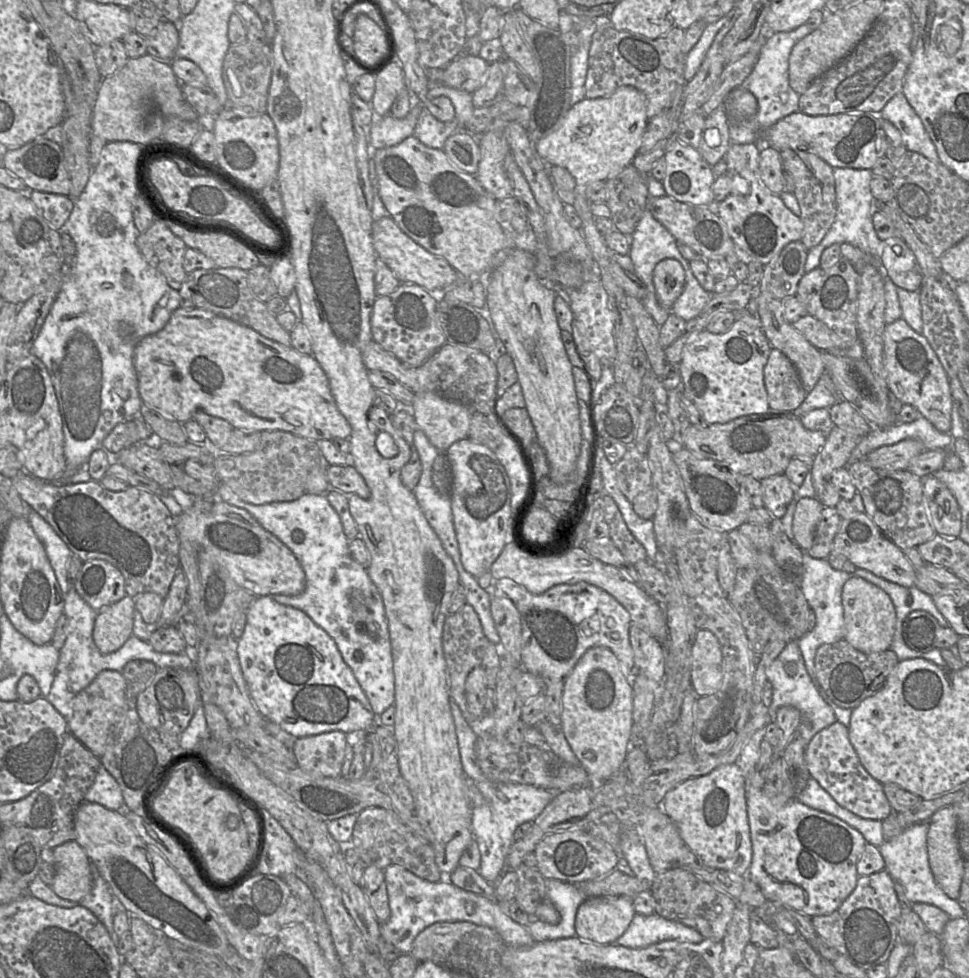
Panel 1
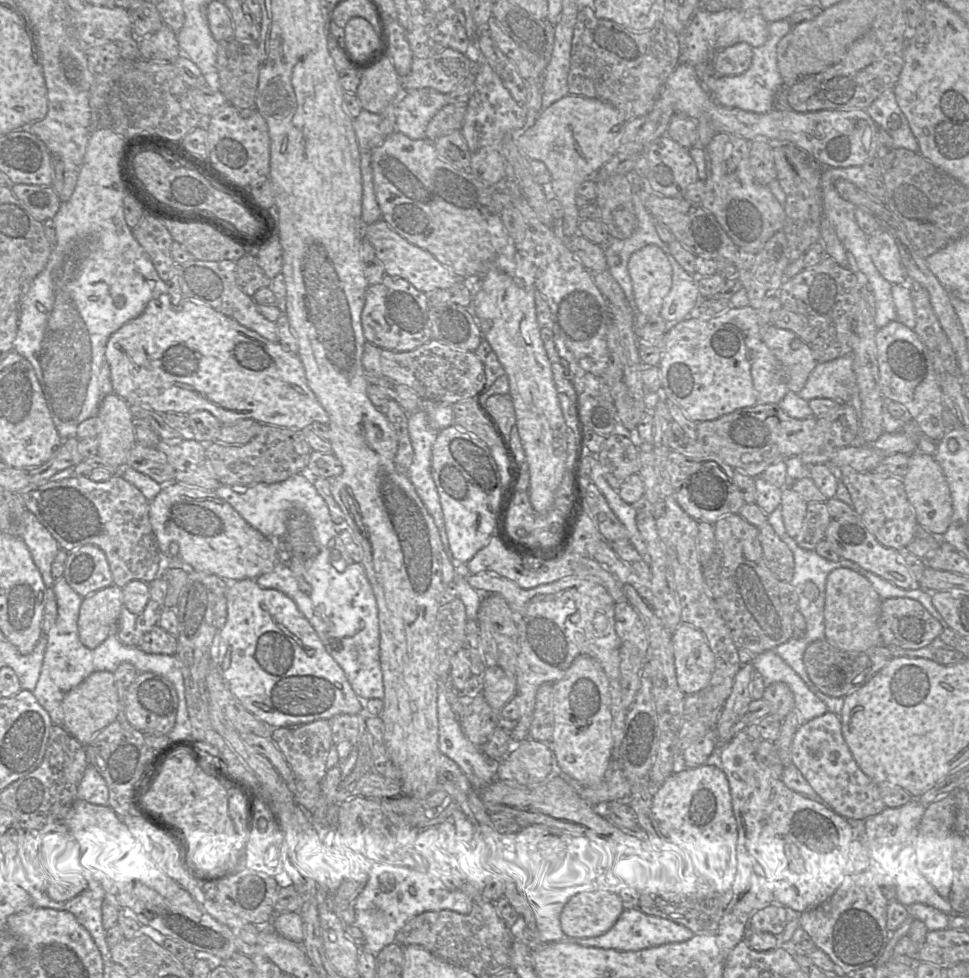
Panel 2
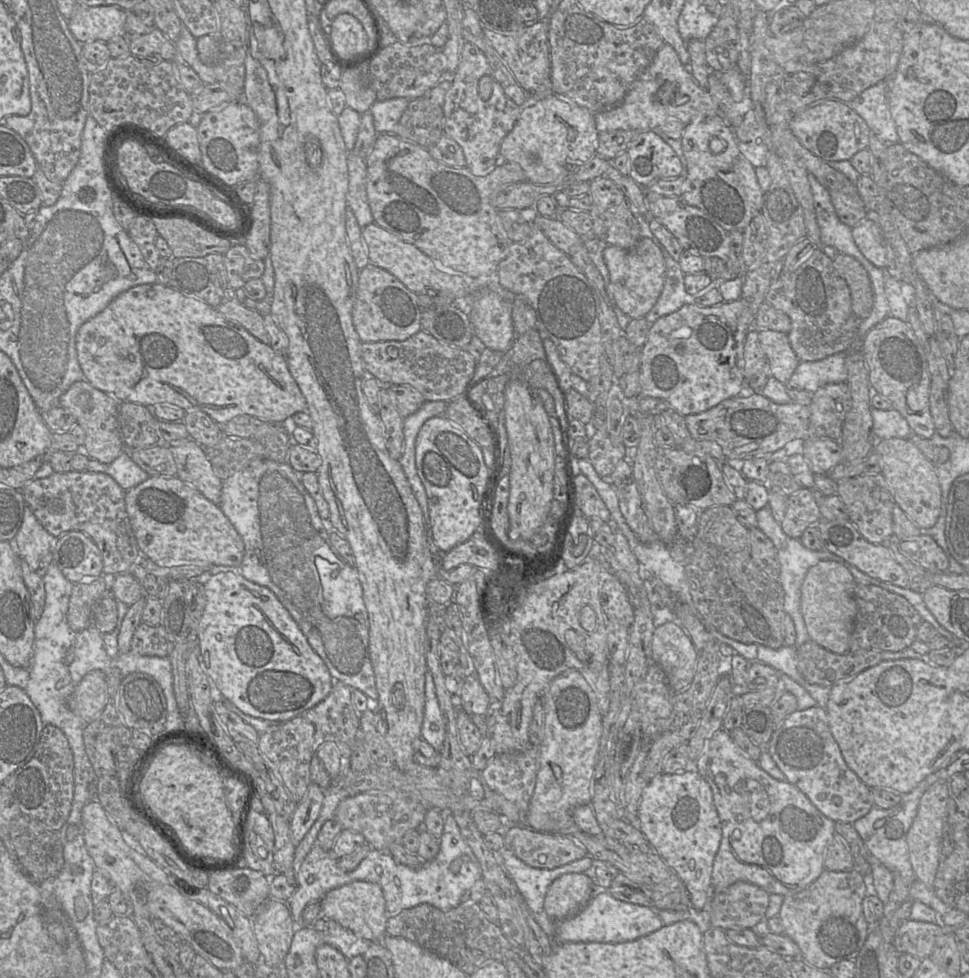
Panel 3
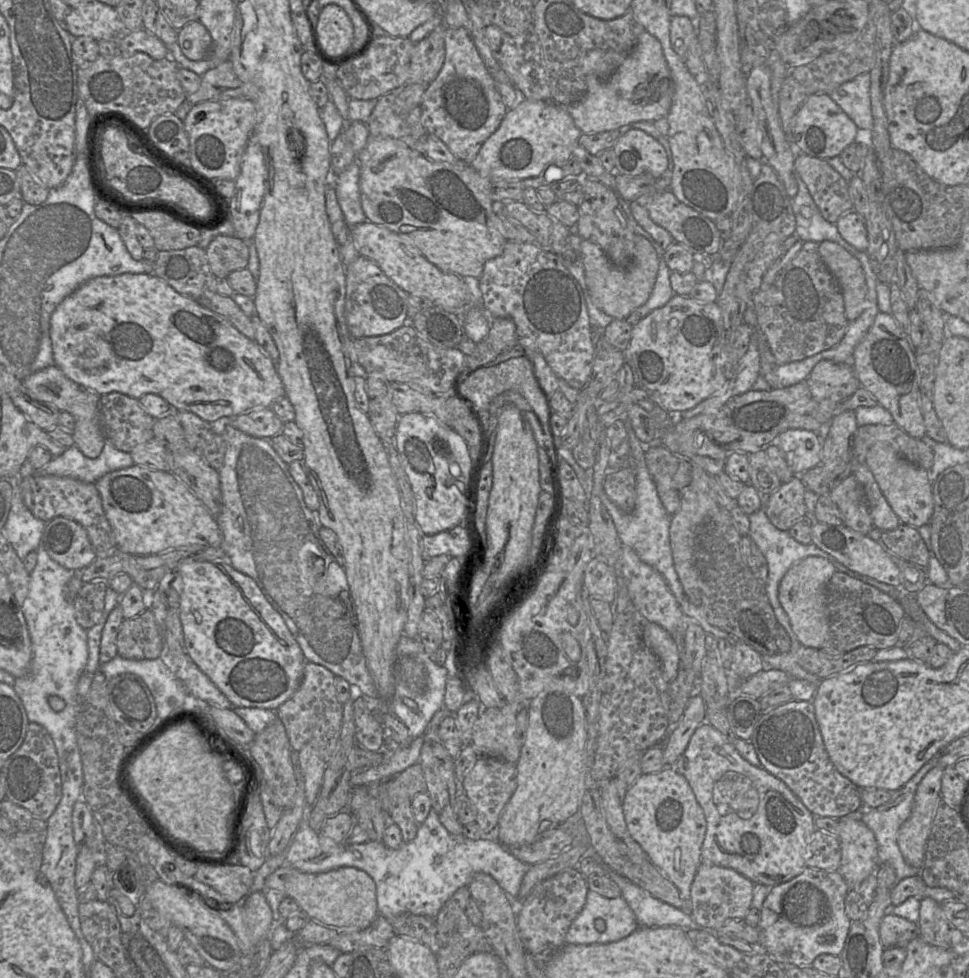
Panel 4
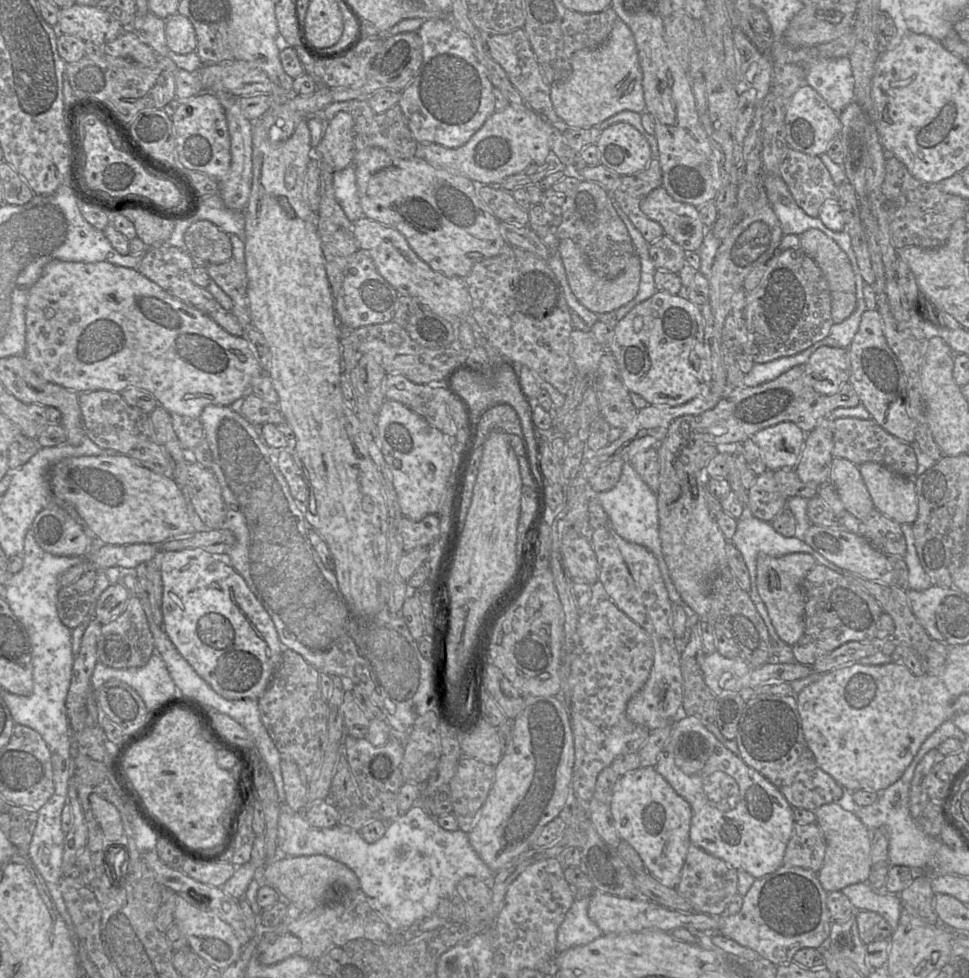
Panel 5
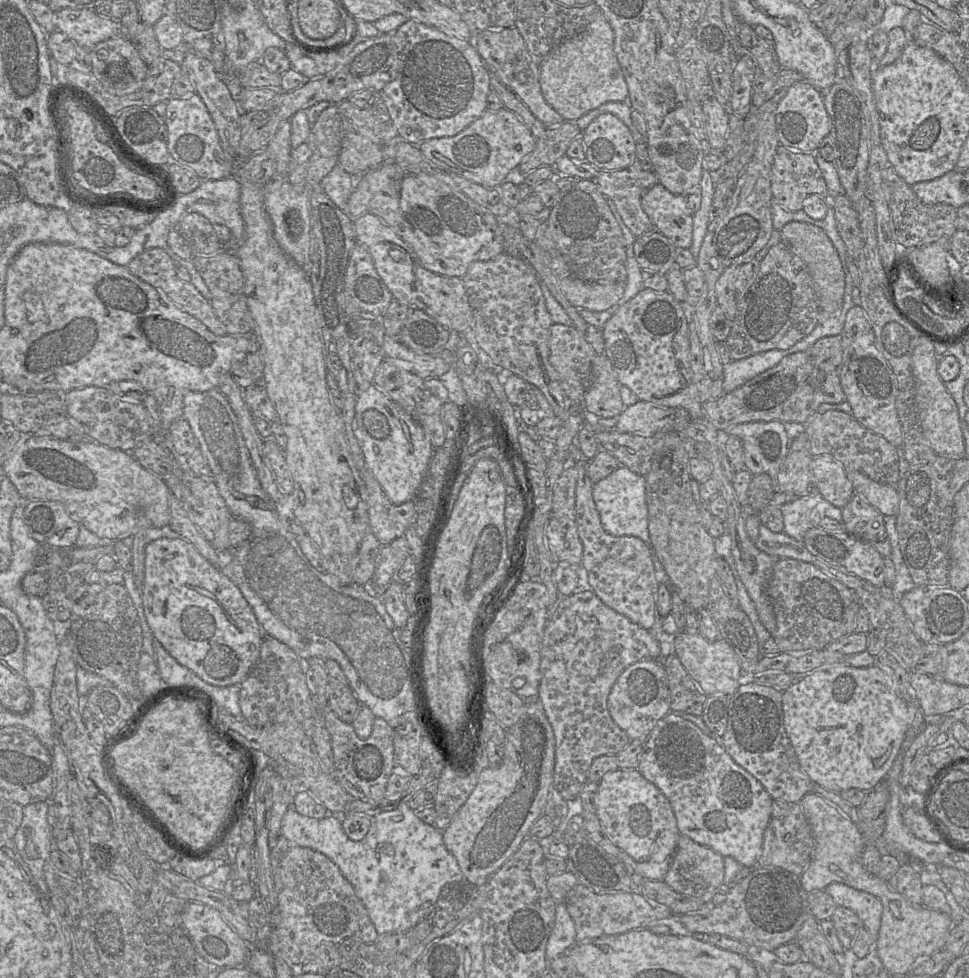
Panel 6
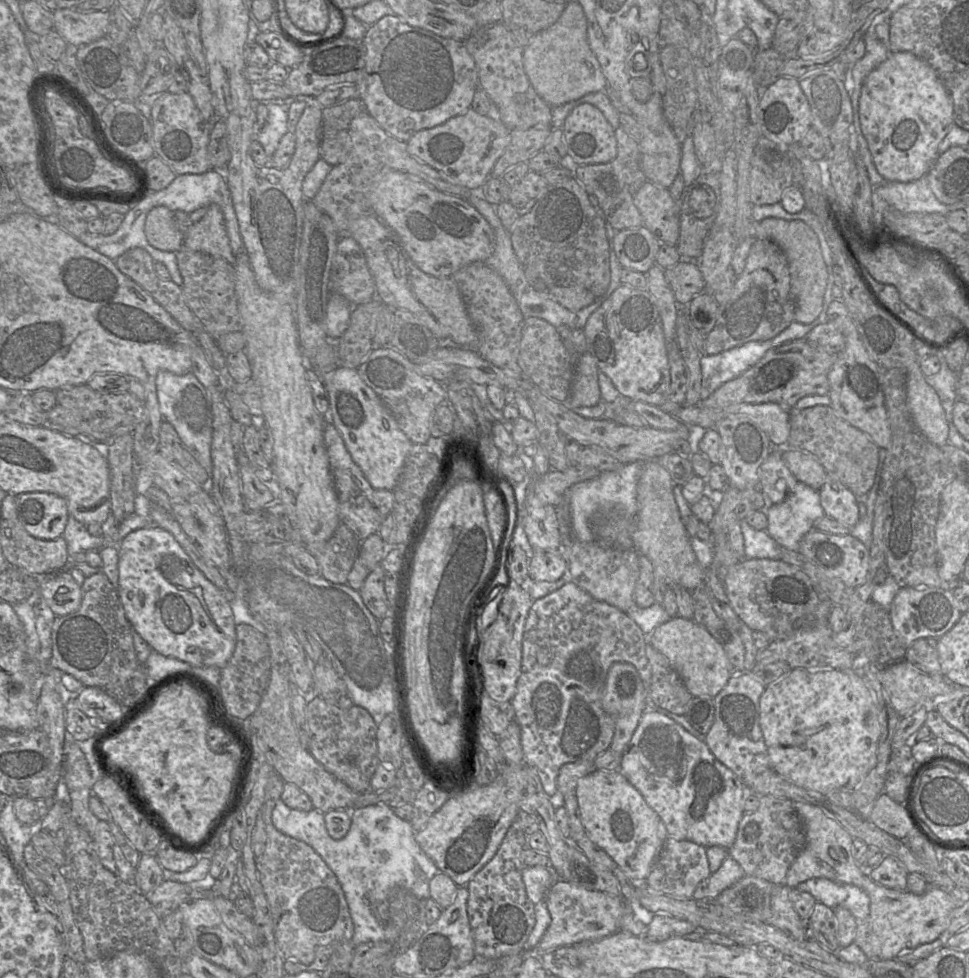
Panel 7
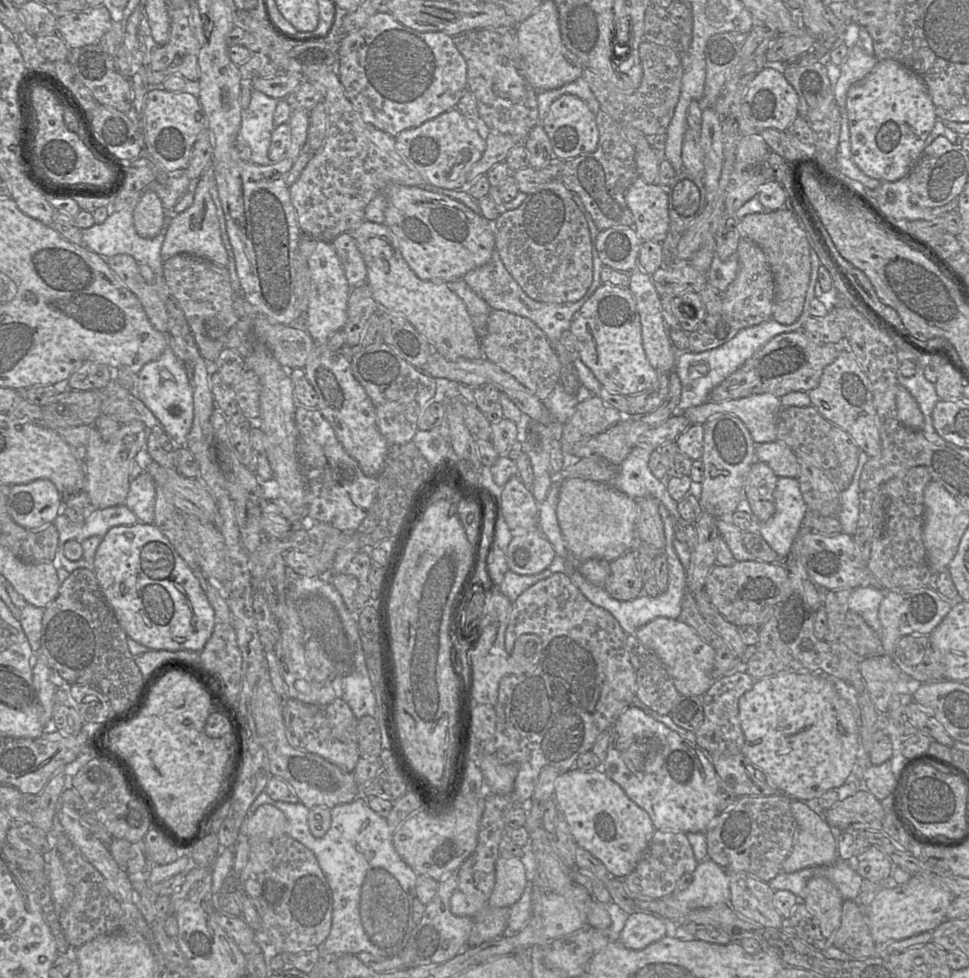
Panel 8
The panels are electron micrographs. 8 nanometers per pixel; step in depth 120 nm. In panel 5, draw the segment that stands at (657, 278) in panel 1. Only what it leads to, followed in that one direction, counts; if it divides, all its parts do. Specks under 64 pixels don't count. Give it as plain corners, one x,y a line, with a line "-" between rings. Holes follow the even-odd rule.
571,239
560,240
557,246
569,287
578,301
594,313
606,313
616,310
633,300
637,295
641,277
641,262
635,248
633,249
635,254
631,258
631,264
626,272
616,277
606,277
598,274
589,266
582,249

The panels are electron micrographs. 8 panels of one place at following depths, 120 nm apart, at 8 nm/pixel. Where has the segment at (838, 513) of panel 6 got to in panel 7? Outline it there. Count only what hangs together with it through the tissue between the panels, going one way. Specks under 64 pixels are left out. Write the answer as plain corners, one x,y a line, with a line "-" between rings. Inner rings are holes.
798,482
788,498
782,503
772,505
765,513
768,518
766,532
781,546
794,552
799,552
802,539
813,529
815,521
826,516
820,503
819,492
801,482

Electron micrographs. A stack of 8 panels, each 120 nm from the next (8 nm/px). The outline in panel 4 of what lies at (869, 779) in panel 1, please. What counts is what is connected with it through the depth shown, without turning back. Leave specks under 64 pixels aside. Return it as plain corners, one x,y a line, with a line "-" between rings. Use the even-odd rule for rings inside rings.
793,700
763,712
749,742
753,745
760,766
784,782
814,816
840,819
859,810
863,805
860,789
833,765
823,742
811,701

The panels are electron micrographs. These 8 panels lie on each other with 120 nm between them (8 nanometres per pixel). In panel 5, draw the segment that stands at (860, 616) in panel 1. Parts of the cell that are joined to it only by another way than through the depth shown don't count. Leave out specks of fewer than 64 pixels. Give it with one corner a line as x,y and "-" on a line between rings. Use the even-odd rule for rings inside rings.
793,553
782,557
760,555
757,558
755,584
758,594
767,608
779,638
790,646
795,645
804,633
805,598
801,583
816,564
816,560
805,553

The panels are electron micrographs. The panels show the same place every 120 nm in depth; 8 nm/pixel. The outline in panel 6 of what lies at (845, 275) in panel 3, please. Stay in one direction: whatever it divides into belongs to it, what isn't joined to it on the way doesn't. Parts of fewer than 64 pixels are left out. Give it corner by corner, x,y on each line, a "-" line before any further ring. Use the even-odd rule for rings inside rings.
792,221
780,229
782,241
788,243
806,263
814,290
819,299
818,322
822,324
842,306
845,294
845,273
840,256
826,233
808,222

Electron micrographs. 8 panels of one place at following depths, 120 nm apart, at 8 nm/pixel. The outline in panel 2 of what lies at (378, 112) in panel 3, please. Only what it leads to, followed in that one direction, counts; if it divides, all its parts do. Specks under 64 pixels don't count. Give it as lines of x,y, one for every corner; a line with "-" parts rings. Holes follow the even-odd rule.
408,90
396,104
396,131
411,139
425,139
430,120
447,103
447,95
439,91

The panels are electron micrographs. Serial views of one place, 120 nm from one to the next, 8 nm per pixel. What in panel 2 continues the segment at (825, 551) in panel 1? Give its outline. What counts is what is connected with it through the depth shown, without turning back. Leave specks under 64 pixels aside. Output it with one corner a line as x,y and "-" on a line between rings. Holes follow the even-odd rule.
809,502
802,527
794,540
803,549
814,550
824,540
828,524
832,520
825,502

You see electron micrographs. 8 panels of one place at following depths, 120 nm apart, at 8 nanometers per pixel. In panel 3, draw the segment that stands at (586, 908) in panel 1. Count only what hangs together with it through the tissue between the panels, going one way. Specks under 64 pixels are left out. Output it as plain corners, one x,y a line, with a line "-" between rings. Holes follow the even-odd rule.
563,874
549,886
543,909
552,920
563,921
577,915
596,890
589,874

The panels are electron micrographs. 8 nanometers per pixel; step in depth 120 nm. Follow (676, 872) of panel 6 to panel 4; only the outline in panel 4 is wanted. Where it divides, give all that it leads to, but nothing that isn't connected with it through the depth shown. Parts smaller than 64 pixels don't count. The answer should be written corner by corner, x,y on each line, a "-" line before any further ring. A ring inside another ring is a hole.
701,863
691,885
689,913
700,927
715,934
715,929
719,928
727,920
745,919
751,908
753,889
754,883
735,870
721,866
708,866

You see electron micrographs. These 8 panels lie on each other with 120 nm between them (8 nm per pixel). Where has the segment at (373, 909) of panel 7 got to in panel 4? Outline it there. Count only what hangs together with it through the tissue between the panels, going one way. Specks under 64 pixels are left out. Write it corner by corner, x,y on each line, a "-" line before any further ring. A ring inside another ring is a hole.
431,810
427,818
419,824
416,837
410,842
405,842
398,849
387,847
381,841
375,840
369,840
361,844
337,843
314,831
307,823
305,813
305,819
302,819
300,822
298,830
288,846
284,865
307,873
327,872
341,867
355,867
365,871
375,882
378,911
386,919
393,918
402,913
429,917
437,915
447,900
458,889
466,886
476,873
491,875
508,896
518,898
523,878
530,867
514,856
496,838
470,839
463,835
452,834
441,823
439,816
434,810

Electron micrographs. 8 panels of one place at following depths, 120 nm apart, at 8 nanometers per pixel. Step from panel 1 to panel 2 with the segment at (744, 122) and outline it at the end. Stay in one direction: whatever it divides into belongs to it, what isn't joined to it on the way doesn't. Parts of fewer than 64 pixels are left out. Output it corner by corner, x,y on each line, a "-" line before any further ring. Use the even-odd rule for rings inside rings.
788,20
774,21
768,24
769,38
765,44
753,48
750,67
735,76
714,75
707,80
708,93
719,104
730,108
740,108
754,113
766,113
773,109
777,91
784,84
777,65
777,45
792,29

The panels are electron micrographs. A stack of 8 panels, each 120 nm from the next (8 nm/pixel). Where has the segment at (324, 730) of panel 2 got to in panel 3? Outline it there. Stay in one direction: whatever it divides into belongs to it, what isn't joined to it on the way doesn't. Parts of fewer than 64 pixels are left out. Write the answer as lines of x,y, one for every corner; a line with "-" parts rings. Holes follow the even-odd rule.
298,716
260,734
258,739
257,747
261,756
296,803
301,801
311,783
310,764
314,755
314,735
315,726

